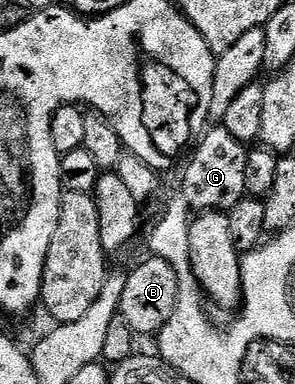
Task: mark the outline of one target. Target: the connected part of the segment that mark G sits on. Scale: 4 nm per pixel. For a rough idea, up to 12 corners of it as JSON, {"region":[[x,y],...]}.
{"region":[[222,126],[199,137],[184,168],[193,213],[246,196],[249,149]]}

